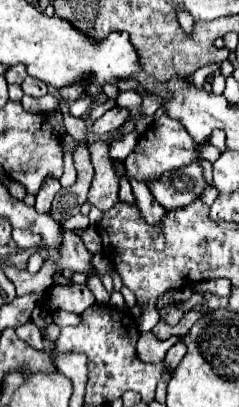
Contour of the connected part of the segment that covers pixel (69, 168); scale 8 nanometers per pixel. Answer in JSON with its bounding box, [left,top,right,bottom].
[60,154,76,188]

